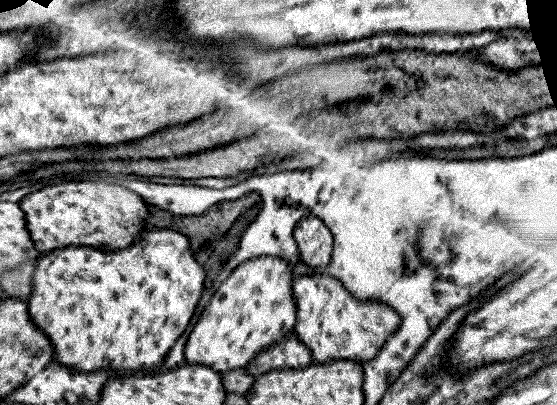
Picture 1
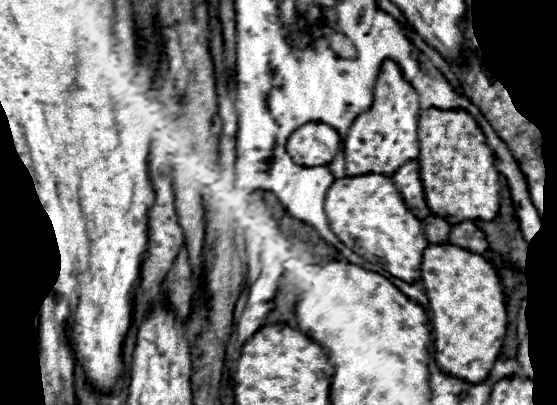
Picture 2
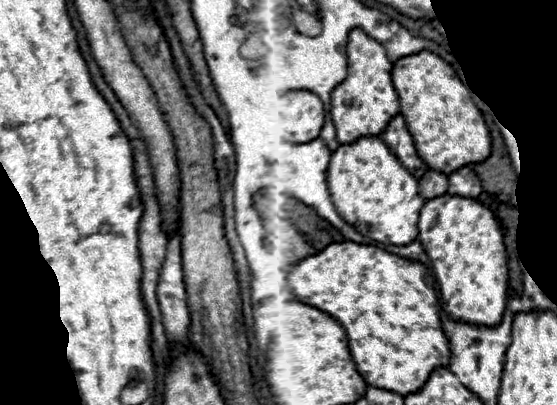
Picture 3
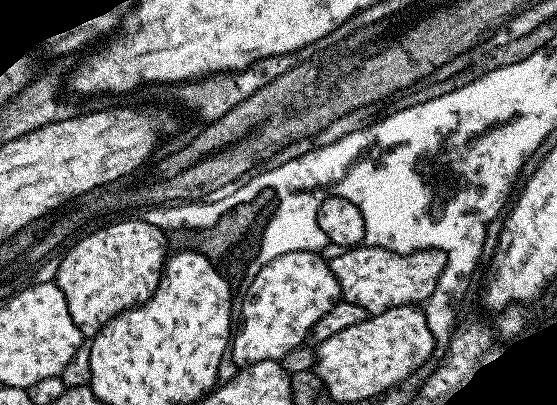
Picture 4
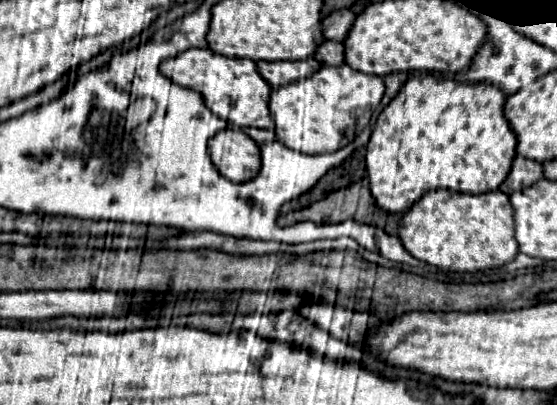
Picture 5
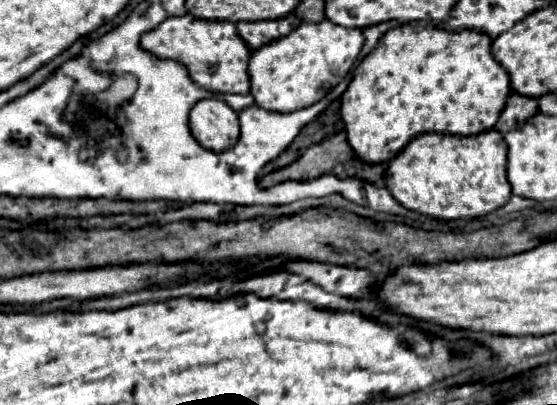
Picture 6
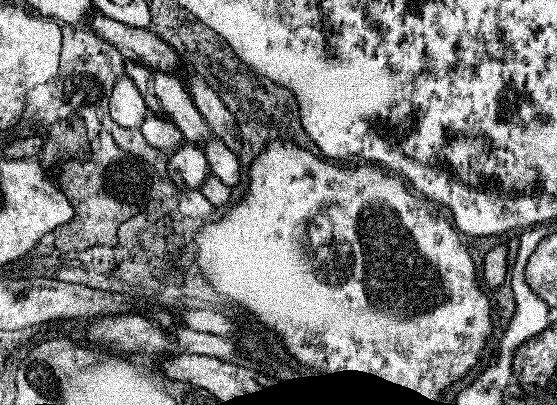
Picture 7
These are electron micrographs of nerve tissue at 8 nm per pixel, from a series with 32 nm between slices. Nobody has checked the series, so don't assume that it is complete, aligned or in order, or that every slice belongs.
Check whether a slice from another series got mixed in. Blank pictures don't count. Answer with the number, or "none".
7

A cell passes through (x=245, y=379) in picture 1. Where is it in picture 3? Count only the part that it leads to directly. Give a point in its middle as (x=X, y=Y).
(x=433, y=186)

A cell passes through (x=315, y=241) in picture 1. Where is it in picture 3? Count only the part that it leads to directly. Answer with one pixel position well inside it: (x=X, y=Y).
(x=301, y=114)

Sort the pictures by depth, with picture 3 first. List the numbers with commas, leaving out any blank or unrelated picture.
3, 6, 5, 2, 4, 1

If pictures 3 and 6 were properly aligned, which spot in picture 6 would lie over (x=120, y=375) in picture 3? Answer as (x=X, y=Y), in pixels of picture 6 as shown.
(x=400, y=354)

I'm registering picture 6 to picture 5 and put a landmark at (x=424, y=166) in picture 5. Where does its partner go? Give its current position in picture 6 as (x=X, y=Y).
(x=408, y=111)

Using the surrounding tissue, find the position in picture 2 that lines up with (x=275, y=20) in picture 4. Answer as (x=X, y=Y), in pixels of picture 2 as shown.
(x=114, y=143)

